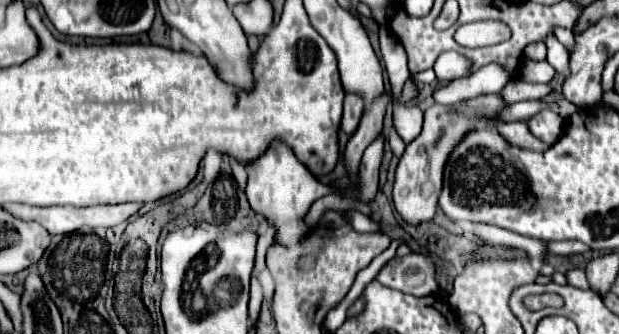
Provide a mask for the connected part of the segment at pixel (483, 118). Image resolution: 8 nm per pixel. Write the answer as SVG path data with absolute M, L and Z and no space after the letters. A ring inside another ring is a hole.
M489 93L489 95L477 95L473 99L465 99L453 105L431 105L425 111L425 123L423 131L417 139L413 139L395 173L395 187L393 187L393 201L401 217L409 223L421 223L421 221L431 221L435 215L437 199L443 187L443 169L449 159L449 155L455 151L459 141L473 129L497 129L501 125L501 111L507 109L507 103L503 101L501 93Z

